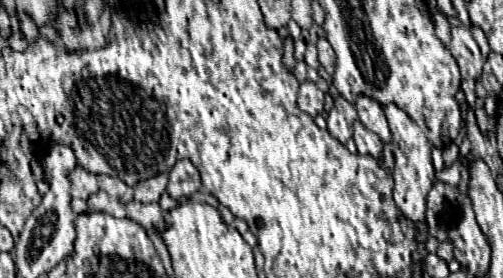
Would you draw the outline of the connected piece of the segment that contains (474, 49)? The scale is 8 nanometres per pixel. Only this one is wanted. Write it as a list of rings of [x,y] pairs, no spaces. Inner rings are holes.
[[[463,25],[451,29],[451,45],[449,45],[451,55],[455,57],[459,69],[461,69],[461,79],[463,79],[463,91],[467,97],[469,107],[475,111],[477,107],[477,97],[475,97],[475,81],[481,77],[481,67],[483,67],[483,57],[479,51],[479,45],[475,43],[471,31]]]

